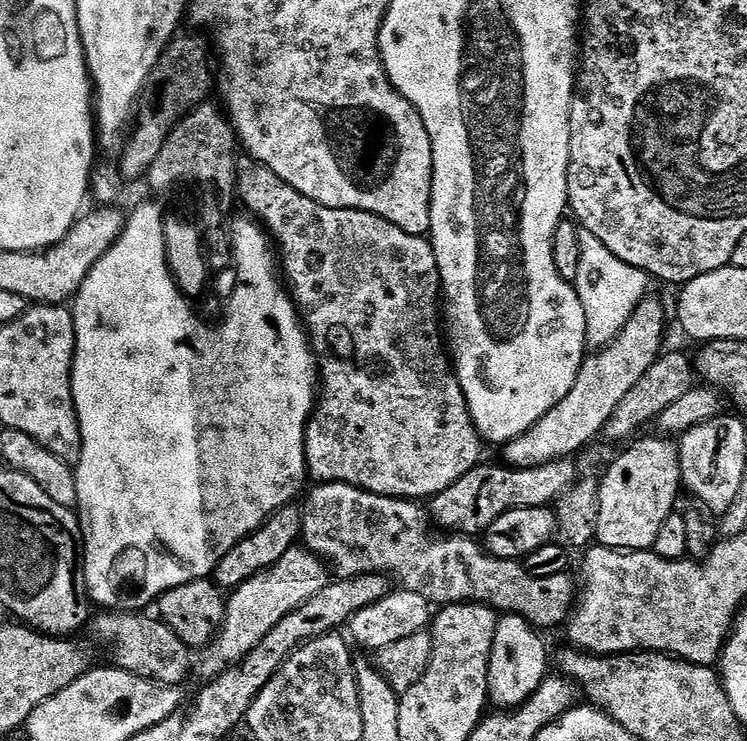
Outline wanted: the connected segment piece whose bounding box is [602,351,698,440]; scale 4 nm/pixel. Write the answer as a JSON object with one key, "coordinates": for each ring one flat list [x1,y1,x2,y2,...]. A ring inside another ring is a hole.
{"coordinates":[[665,351,654,362,654,366,650,366,650,370,646,370,646,374,642,374,642,378,638,378,634,390,630,390,630,394,626,394,626,398,622,398,622,402,618,402,618,410,614,410,614,414,606,422,602,433,603,439,620,440,623,436,632,435,643,424,655,421,662,410,674,406,674,402,678,402,678,398,682,398,682,394,689,392,697,380,691,355,687,356,684,352]]}

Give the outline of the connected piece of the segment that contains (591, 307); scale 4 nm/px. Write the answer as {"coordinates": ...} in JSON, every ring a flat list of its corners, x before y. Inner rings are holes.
{"coordinates":[[584,242,574,283,582,310,586,310,588,348,599,350,624,329,624,321,634,314,636,307,649,295,650,277,642,270,622,262,622,258,612,256,610,250,592,242]]}

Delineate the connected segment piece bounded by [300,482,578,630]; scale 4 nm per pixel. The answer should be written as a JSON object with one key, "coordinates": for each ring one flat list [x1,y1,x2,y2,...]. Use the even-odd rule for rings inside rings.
{"coordinates":[[334,482,333,484,317,483,315,487,316,489,309,494,308,501,306,501,305,504,302,504,300,540,302,541,303,547,314,553,314,555,320,557,320,559,324,561,325,565,327,565,327,567,331,569,337,577,347,578,350,576,365,576,368,572,378,572,380,575,387,576,395,581,403,591,422,594,422,598,426,598,429,605,443,606,445,604,463,604,465,602,484,604,488,608,496,609,497,613,520,616,524,620,527,620,529,624,540,630,545,630,544,628,552,628,555,624,563,625,566,617,573,611,574,605,578,599,578,584,573,577,573,581,571,580,571,575,569,575,568,572,563,572,562,574,550,574,550,578,534,578,533,576,529,576,528,571,525,570,521,561,503,560,497,556,492,556,488,553,488,549,484,547,483,543,481,543,479,539,471,536,462,536,459,534,436,534,440,536,436,536,432,540,432,532,434,533,434,528,430,523,430,517,426,511,425,505,415,500,401,498,399,496,383,496,382,494,374,494,373,492,366,491,365,488,350,486,349,484,343,484,342,482]]}

